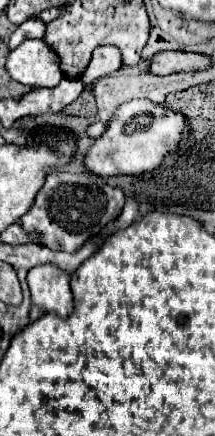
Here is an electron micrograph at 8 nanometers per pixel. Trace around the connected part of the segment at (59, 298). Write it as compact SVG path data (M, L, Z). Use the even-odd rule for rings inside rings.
M39 264L29 270L27 284L31 300L45 312L55 312L67 318L73 312L73 294L69 288L69 274L55 264Z

